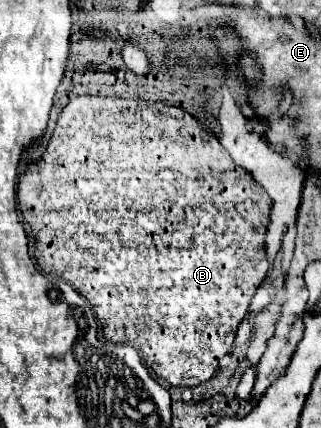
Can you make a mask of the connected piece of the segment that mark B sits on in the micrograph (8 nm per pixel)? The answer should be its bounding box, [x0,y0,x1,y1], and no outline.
[17,95,271,387]

